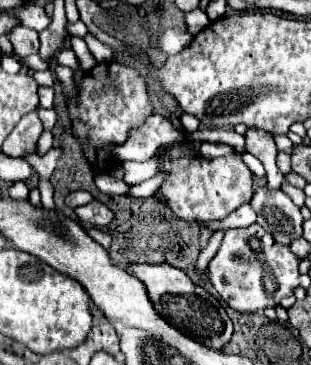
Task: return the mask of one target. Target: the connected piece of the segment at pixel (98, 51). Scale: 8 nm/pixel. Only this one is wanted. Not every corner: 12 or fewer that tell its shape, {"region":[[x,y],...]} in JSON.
{"region":[[93,37],[84,40],[98,63],[112,59],[112,49]]}

